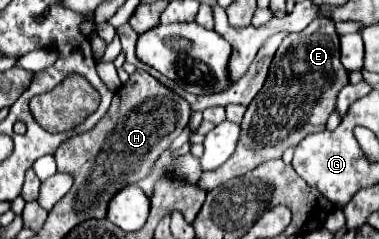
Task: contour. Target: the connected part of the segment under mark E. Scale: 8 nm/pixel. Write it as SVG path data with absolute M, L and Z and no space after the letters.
M318 18L308 28L298 34L290 34L278 48L270 74L262 90L256 94L242 118L240 146L230 160L226 160L218 170L204 172L200 178L200 188L206 192L228 182L230 178L244 176L256 166L282 158L284 150L296 146L310 134L322 132L326 120L334 110L336 94L348 84L348 72L340 64L340 46L334 22L330 18Z

